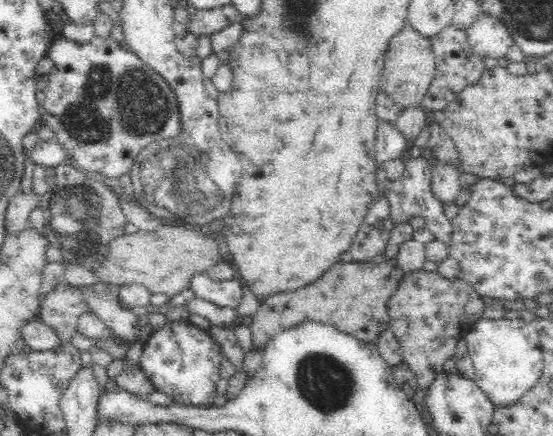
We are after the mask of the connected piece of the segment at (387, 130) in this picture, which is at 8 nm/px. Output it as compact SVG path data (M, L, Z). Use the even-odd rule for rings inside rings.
M378 119L375 134L375 154L378 165L390 158L405 157L410 143L392 122Z

